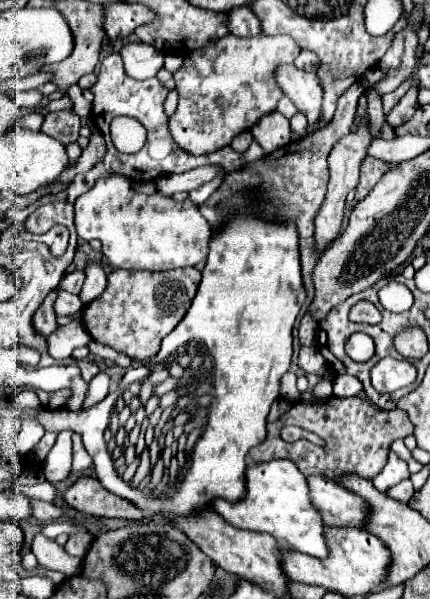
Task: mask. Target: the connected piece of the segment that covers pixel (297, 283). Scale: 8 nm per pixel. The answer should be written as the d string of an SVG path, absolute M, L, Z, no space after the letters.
M236 211L236 217L230 217L228 225L224 223L222 229L210 239L210 253L202 271L198 293L184 319L162 340L160 351L155 356L155 362L162 362L179 349L182 341L185 341L185 345L196 341L206 349L213 363L214 397L208 409L208 423L192 451L190 469L166 497L146 497L140 489L132 489L128 483L122 483L104 438L120 397L120 389L143 382L150 374L149 367L128 369L118 389L90 409L42 409L34 419L52 433L66 429L78 431L86 451L94 459L94 471L100 483L108 491L132 501L150 515L190 515L210 509L212 501L216 499L238 501L244 497L244 469L248 467L246 457L250 449L260 445L260 441L266 437L266 417L270 405L280 395L280 377L290 367L292 327L304 301L306 291L300 277L296 227L292 223L270 225L266 221L258 221L254 215Z

